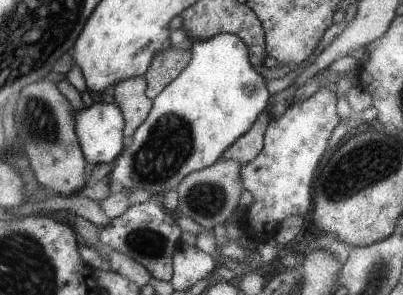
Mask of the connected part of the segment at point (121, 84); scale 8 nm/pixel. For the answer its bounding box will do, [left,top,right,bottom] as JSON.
[113,76,153,136]

